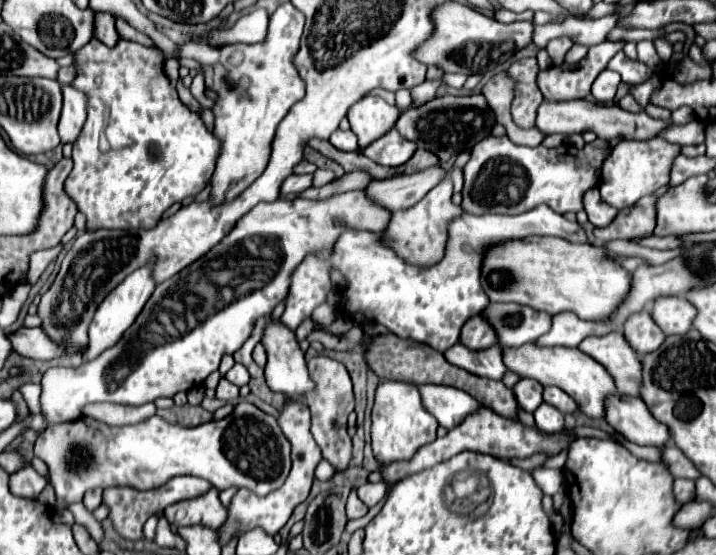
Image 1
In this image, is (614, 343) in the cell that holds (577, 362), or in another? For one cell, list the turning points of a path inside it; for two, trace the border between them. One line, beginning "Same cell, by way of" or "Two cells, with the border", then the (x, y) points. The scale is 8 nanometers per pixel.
Two cells, with the border (578, 347), (580, 351), (590, 355), (592, 359), (595, 359), (606, 368), (606, 371), (614, 379), (617, 394)

